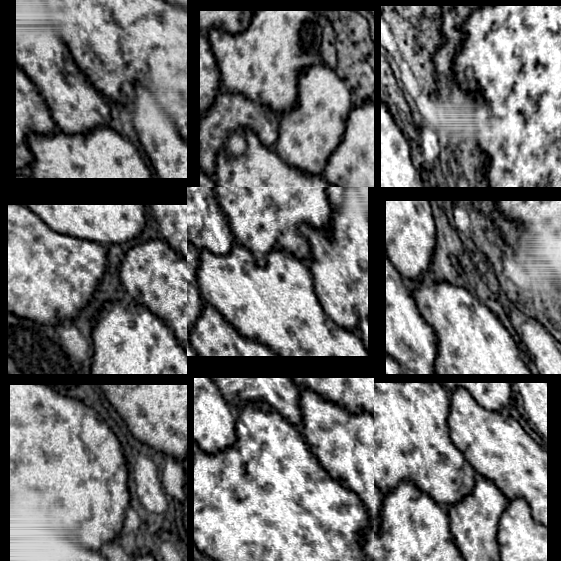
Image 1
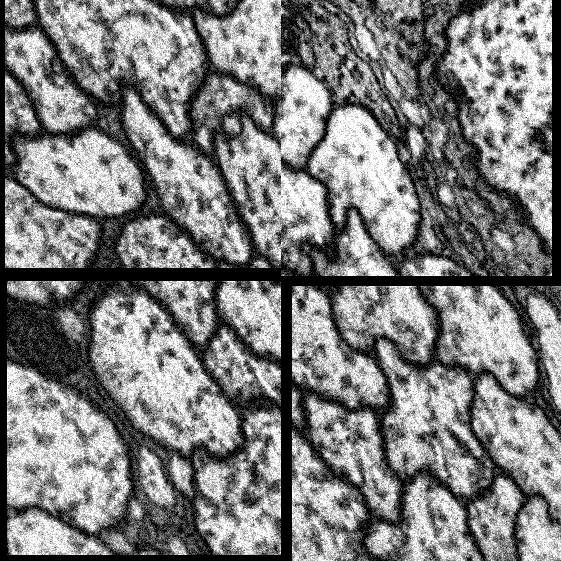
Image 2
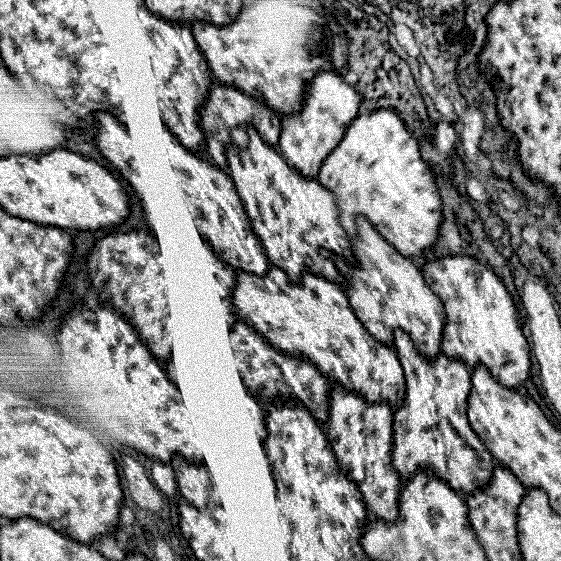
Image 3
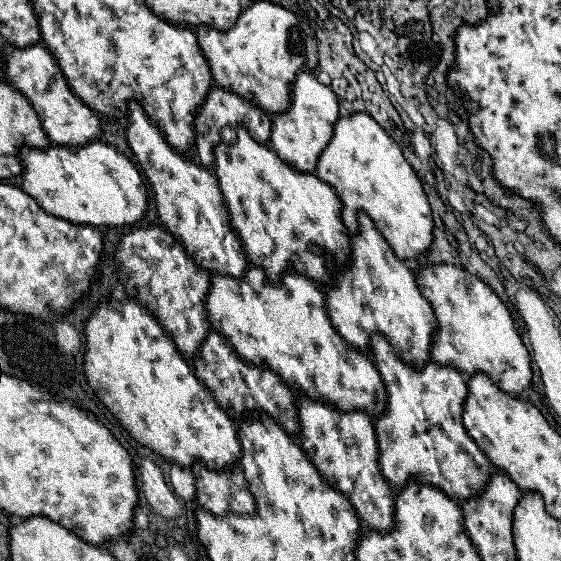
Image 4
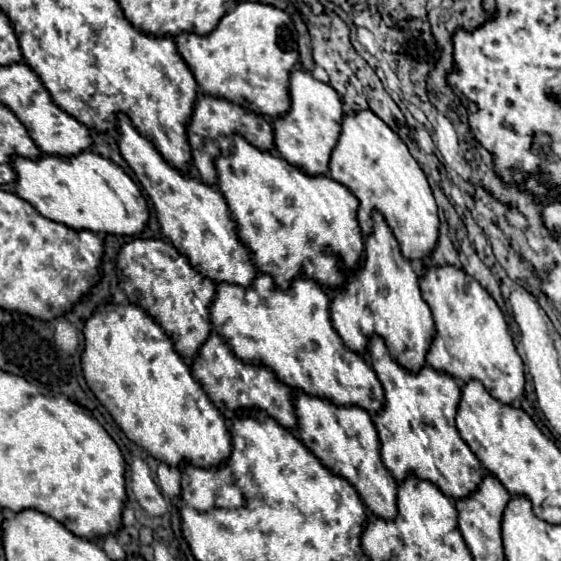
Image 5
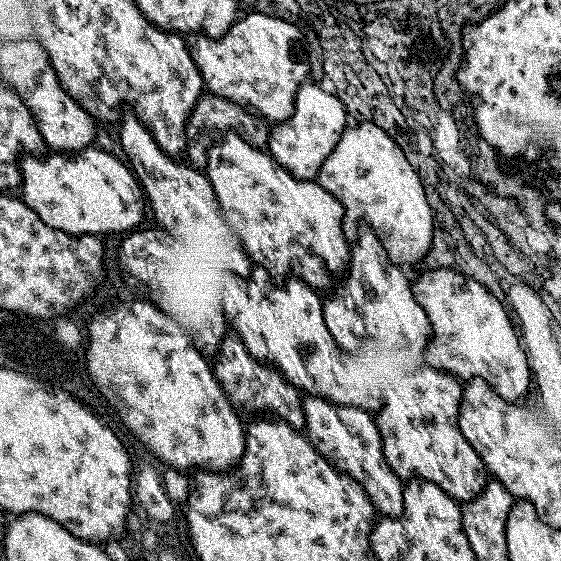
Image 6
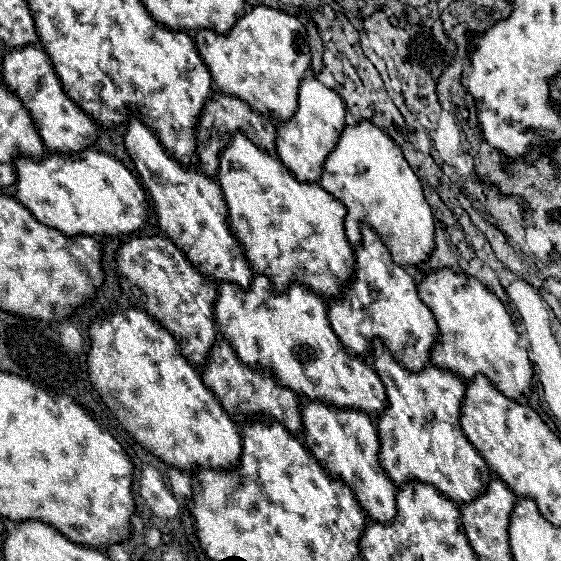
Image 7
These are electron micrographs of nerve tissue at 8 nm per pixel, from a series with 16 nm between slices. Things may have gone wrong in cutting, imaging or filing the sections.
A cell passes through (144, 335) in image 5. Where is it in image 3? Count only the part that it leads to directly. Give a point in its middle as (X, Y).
(117, 384)

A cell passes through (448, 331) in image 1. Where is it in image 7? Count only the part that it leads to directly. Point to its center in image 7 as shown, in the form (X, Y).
(478, 336)

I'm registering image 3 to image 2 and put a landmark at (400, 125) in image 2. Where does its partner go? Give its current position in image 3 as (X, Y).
(429, 122)

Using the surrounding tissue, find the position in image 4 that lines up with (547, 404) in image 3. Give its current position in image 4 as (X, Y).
(548, 408)

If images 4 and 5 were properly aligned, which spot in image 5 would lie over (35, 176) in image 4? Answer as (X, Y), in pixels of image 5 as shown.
(28, 182)

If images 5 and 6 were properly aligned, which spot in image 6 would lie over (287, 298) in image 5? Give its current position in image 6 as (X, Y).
(283, 294)

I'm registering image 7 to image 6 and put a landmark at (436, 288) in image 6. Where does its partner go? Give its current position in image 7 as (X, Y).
(439, 286)

